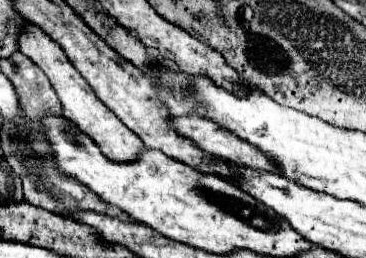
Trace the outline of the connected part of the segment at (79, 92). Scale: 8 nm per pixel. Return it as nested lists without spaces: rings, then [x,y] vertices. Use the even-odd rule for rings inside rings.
[[[24,22],[24,30],[18,36],[18,50],[28,56],[36,66],[40,66],[40,70],[48,76],[48,80],[52,82],[58,98],[62,100],[62,110],[64,116],[68,120],[72,120],[74,124],[80,126],[80,130],[84,134],[88,134],[100,148],[100,152],[112,160],[112,162],[134,162],[142,150],[144,150],[144,142],[140,142],[140,138],[136,134],[132,134],[132,130],[128,130],[118,118],[116,114],[112,114],[112,110],[108,110],[104,106],[104,102],[100,102],[100,98],[96,98],[96,94],[92,94],[92,88],[88,86],[88,82],[80,76],[80,72],[72,66],[72,62],[68,60],[66,52],[40,28],[36,28],[30,22]]]

